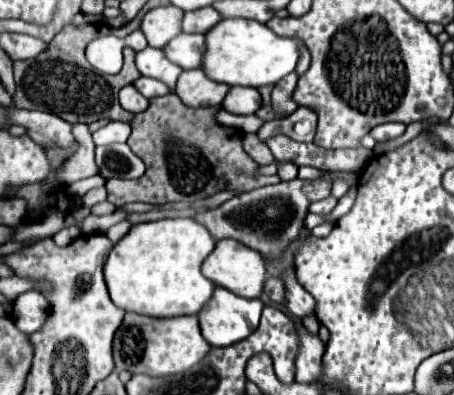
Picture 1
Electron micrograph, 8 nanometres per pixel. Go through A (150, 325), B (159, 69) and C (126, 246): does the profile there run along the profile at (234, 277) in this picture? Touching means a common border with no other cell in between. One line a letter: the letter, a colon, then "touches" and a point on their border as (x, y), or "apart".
A: apart
B: apart
C: touches (203, 263)

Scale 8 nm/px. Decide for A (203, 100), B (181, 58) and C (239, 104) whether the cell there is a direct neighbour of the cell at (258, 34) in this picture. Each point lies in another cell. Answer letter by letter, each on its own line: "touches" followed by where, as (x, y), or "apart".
A: touches (215, 80)
B: touches (205, 50)
C: touches (244, 86)

